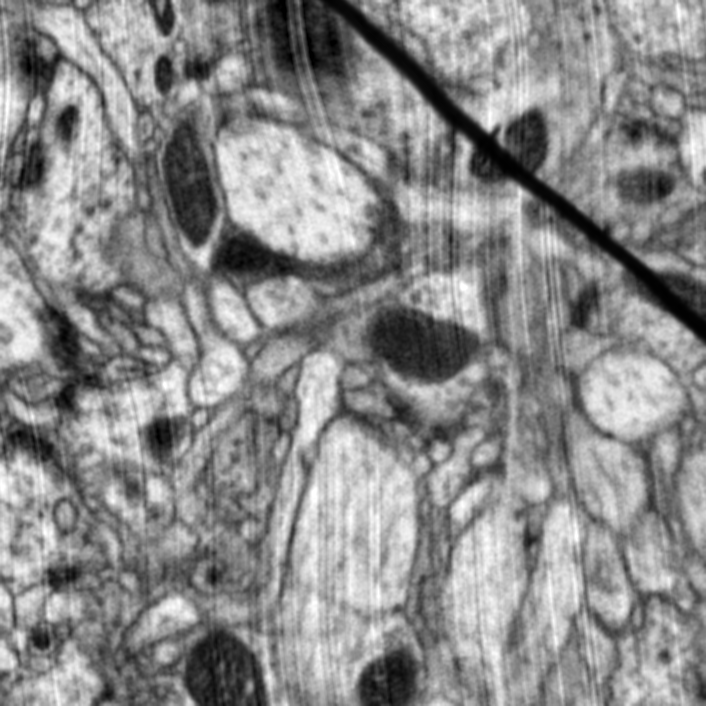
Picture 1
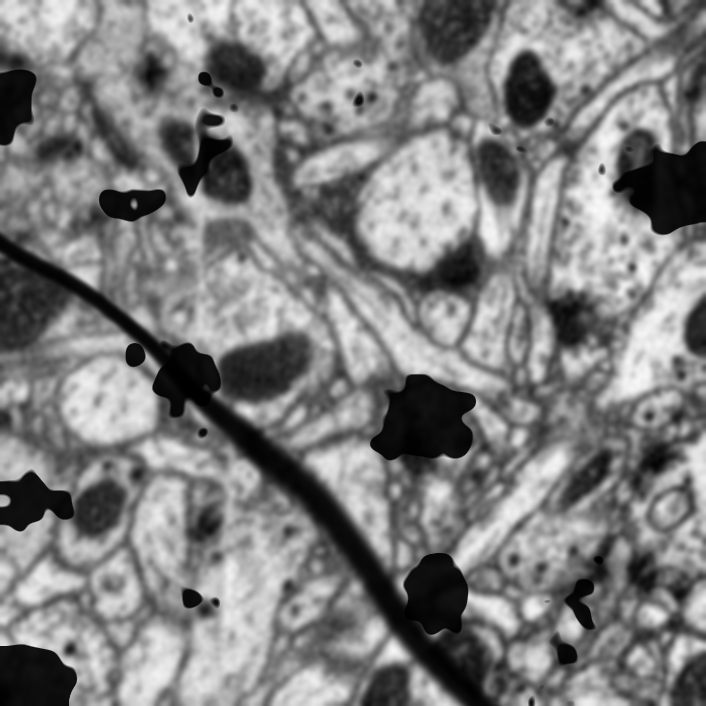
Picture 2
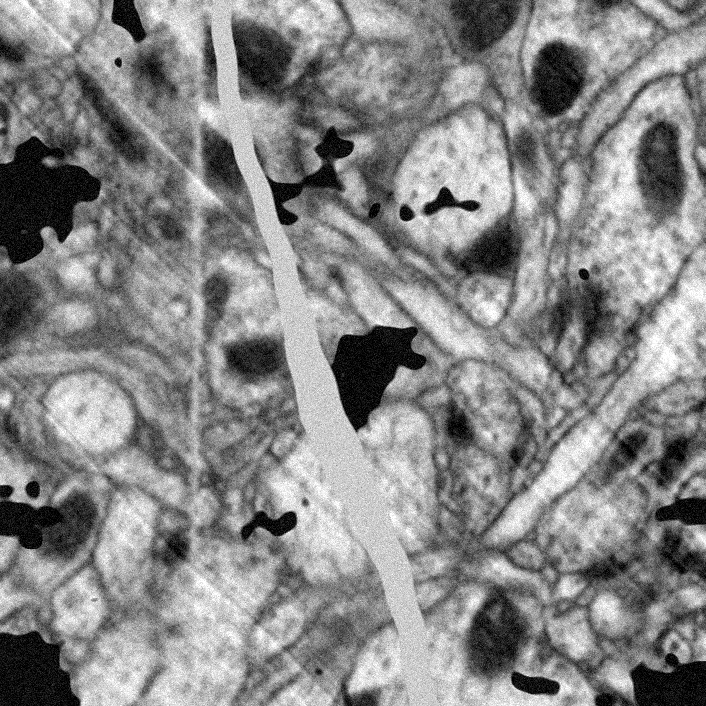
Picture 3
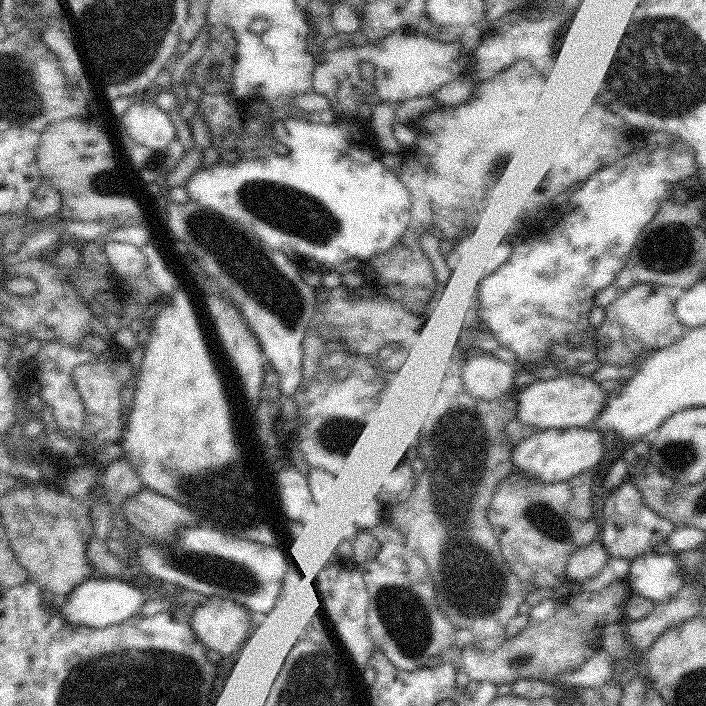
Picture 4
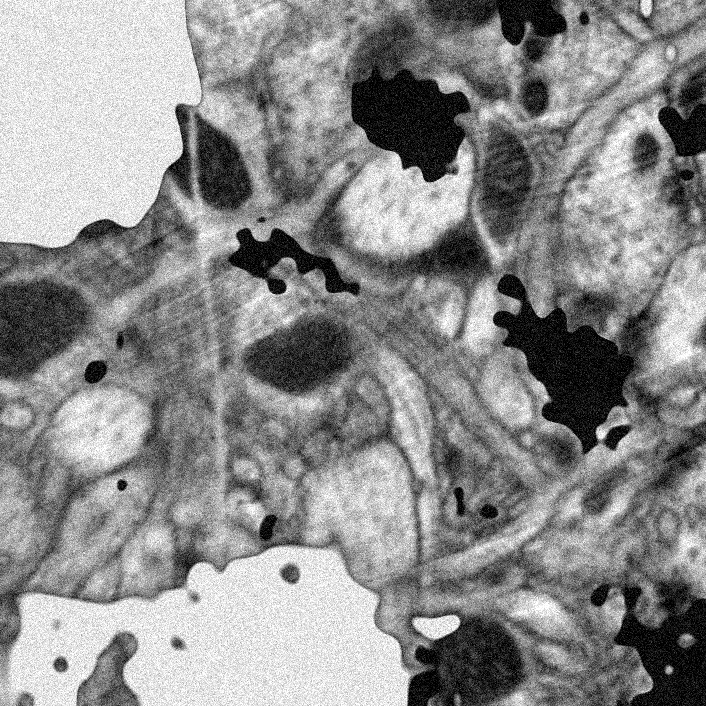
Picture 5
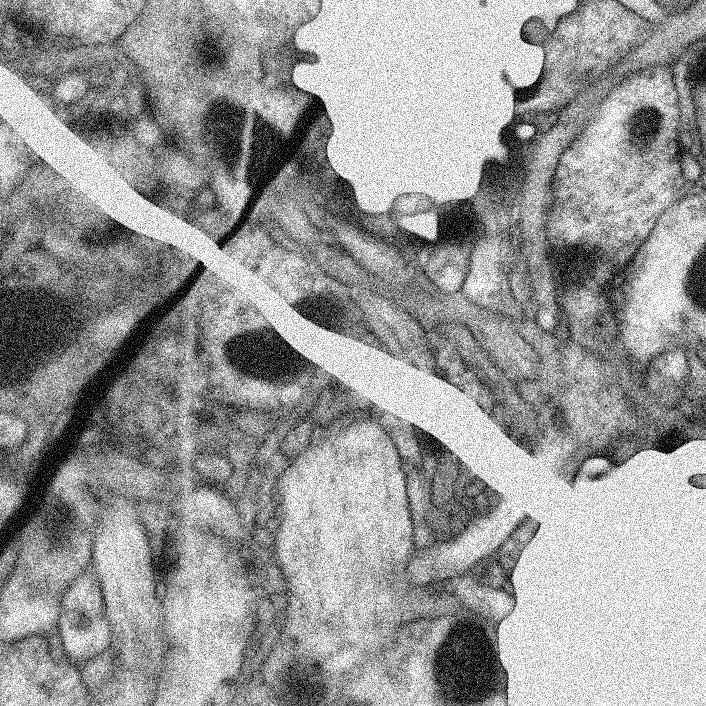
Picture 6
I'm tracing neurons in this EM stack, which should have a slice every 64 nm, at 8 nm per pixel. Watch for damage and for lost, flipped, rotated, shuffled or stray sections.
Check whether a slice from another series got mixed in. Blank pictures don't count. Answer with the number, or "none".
4

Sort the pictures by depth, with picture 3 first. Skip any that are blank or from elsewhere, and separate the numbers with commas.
3, 2, 6, 5, 1

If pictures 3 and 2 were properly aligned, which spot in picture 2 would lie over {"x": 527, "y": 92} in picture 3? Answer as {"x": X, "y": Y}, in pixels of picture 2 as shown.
{"x": 495, "y": 106}

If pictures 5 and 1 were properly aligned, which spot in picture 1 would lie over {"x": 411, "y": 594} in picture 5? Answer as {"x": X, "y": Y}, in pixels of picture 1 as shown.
{"x": 286, "y": 604}

